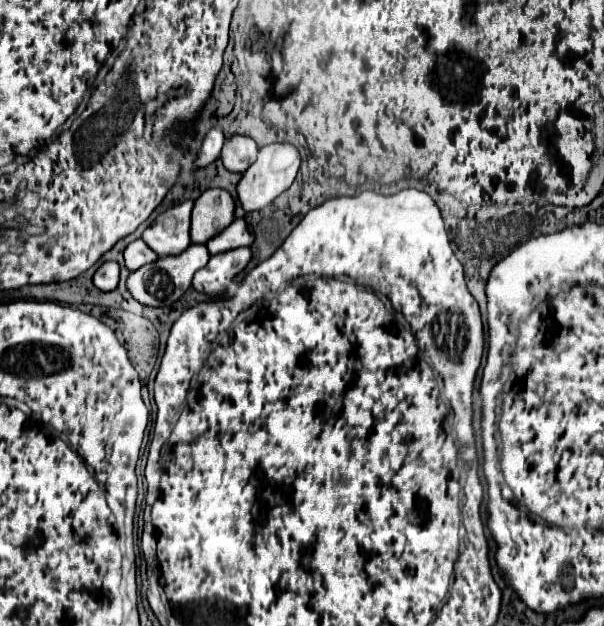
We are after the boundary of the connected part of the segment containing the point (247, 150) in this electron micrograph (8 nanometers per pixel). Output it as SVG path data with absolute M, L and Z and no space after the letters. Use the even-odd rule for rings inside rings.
M236 135L226 141L220 159L228 171L244 173L252 165L252 161L256 161L258 149L260 147L256 145L254 139L244 137L244 135Z

